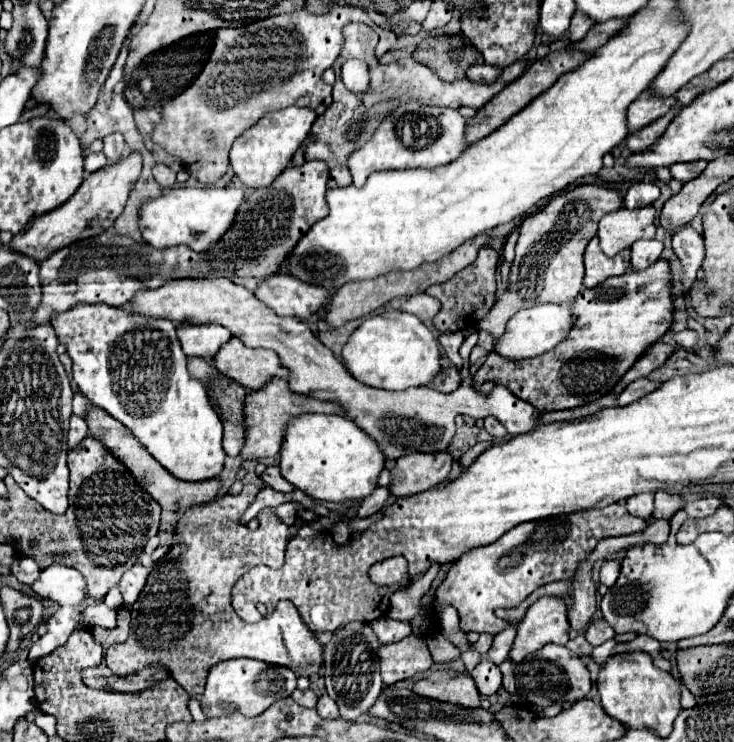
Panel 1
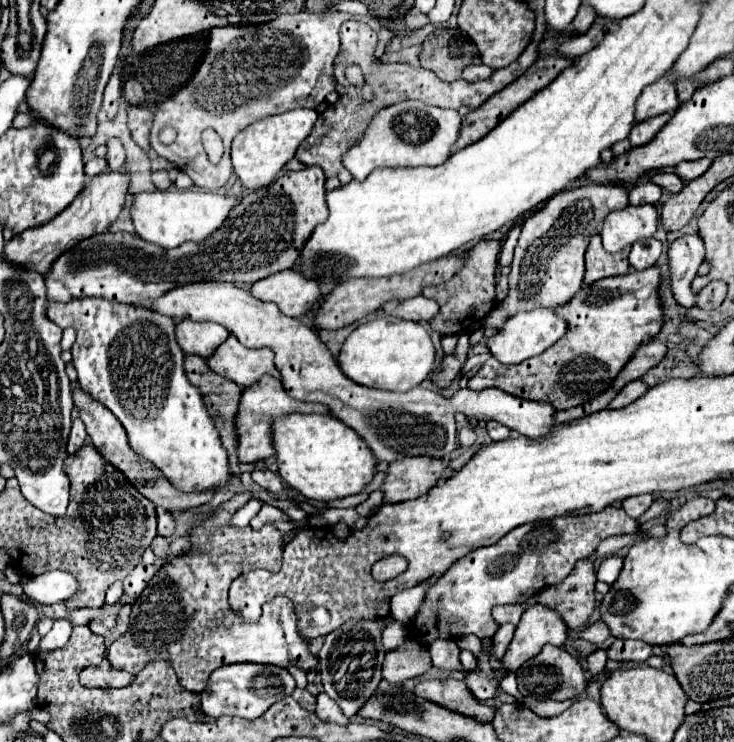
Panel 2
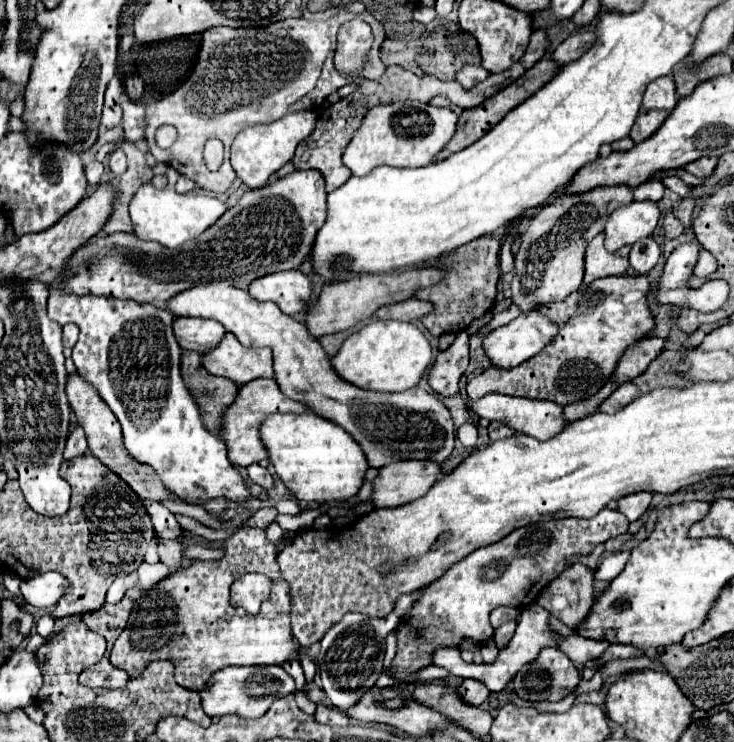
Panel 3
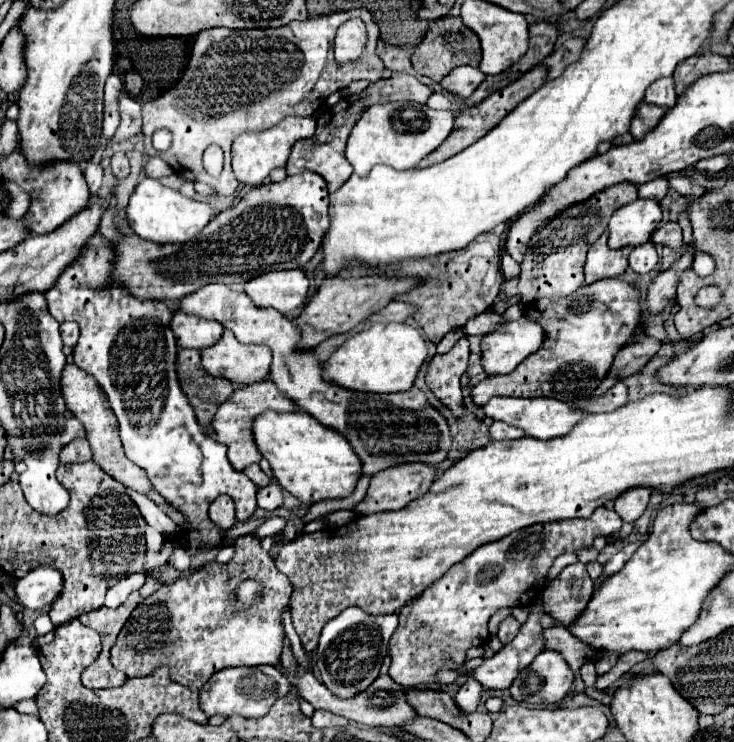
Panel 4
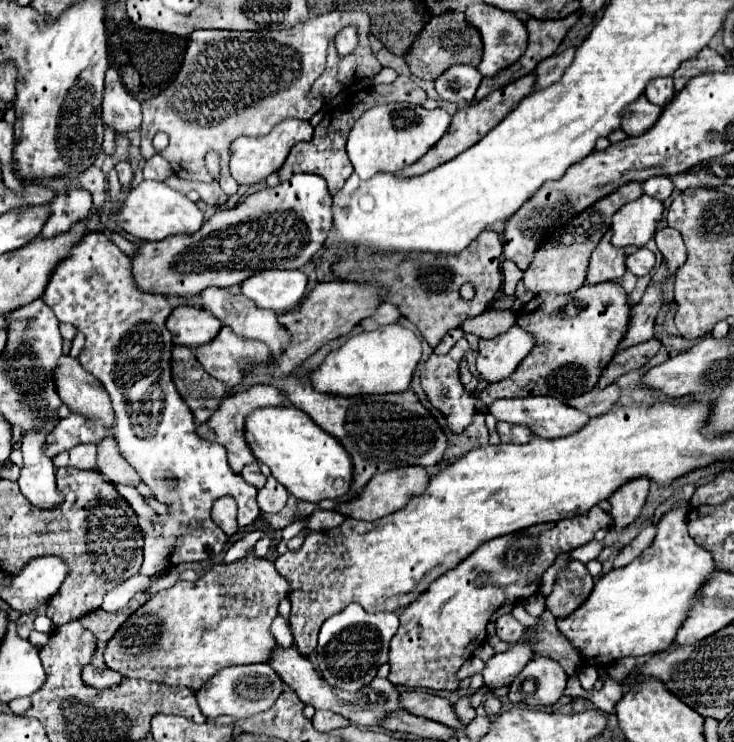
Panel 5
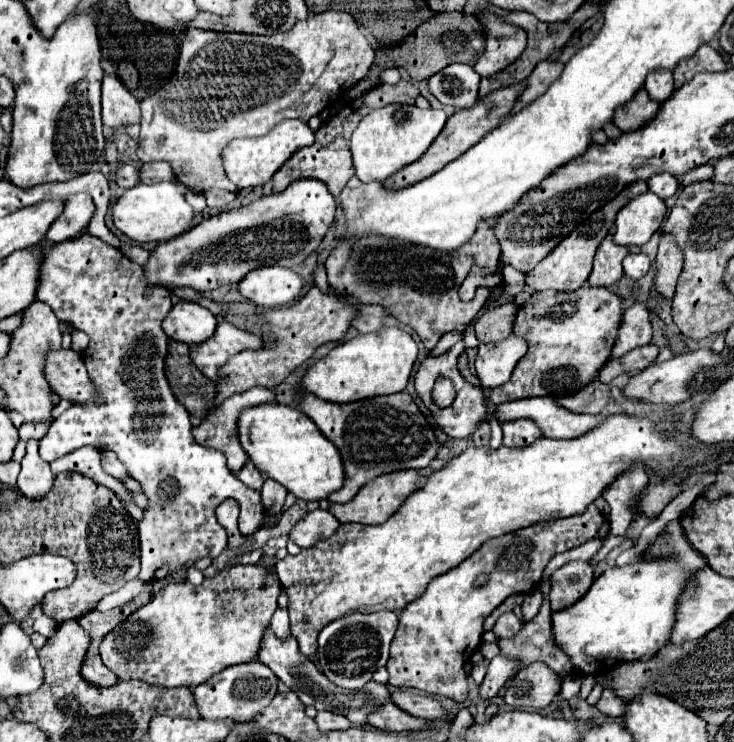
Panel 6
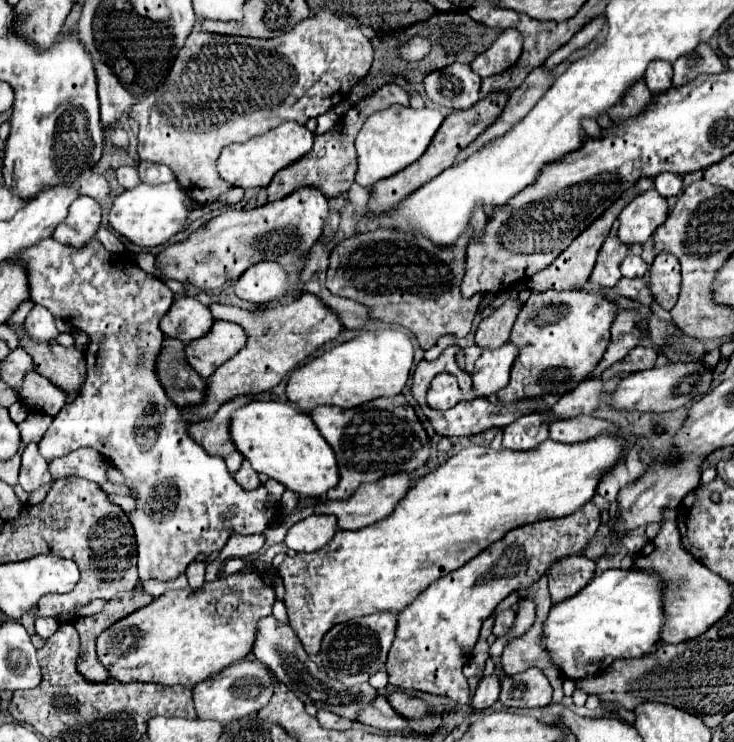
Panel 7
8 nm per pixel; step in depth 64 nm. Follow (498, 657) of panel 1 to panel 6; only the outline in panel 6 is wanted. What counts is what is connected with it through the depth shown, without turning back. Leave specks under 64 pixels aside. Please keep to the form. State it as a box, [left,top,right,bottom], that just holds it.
[494,612,522,638]

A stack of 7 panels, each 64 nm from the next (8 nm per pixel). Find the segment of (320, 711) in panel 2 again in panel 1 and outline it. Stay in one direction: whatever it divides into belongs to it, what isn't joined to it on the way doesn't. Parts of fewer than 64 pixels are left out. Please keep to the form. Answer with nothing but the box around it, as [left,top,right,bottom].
[316,694,340,718]

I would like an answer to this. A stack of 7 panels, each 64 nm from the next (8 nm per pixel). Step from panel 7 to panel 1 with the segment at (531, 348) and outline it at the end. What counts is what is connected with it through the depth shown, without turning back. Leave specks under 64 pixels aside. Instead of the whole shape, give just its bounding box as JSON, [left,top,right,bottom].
[474,260,670,410]

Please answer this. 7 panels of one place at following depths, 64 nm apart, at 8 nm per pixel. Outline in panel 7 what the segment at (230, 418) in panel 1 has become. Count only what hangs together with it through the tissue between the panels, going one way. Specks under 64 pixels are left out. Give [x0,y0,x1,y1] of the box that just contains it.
[156,338,206,408]

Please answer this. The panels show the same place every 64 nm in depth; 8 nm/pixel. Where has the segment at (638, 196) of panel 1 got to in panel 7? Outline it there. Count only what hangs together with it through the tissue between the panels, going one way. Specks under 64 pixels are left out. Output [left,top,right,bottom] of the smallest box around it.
[654,172,682,198]

